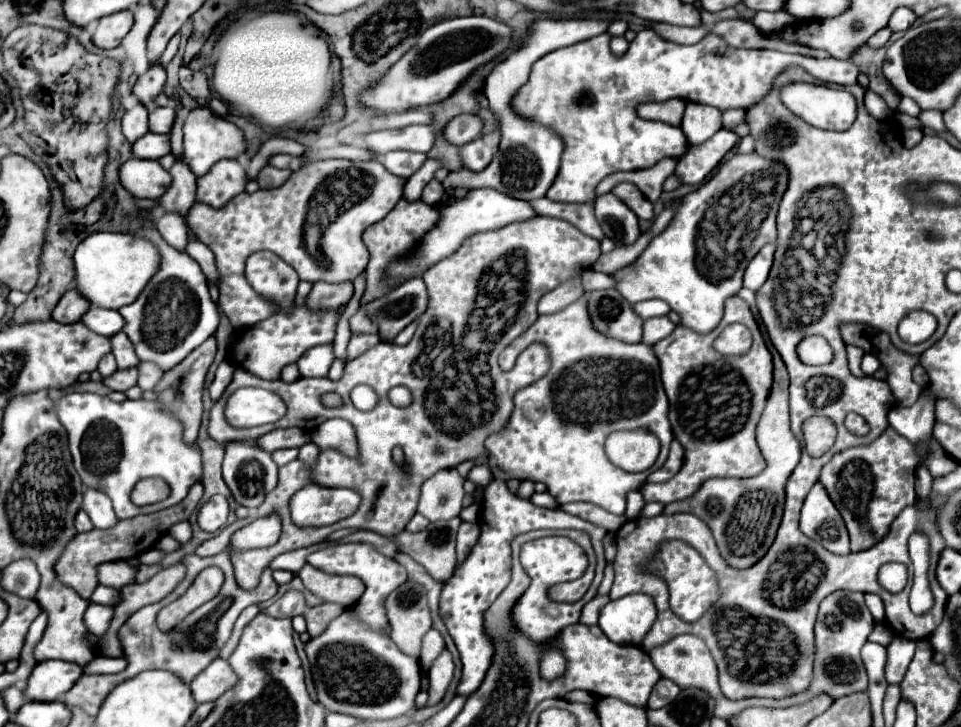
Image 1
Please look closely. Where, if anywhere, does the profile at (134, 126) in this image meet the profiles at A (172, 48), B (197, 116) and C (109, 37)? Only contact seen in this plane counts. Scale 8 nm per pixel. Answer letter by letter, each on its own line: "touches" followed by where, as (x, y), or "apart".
A: apart
B: apart
C: apart

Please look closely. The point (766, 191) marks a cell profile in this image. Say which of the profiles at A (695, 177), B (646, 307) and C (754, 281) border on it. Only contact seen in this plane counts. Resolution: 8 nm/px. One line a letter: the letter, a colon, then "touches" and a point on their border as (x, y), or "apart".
A: touches (722, 160)
B: touches (654, 298)
C: touches (751, 260)

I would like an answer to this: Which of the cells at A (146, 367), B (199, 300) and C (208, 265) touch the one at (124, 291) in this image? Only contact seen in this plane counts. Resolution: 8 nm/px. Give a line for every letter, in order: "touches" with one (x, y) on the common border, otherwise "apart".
A: apart
B: touches (153, 275)
C: apart

